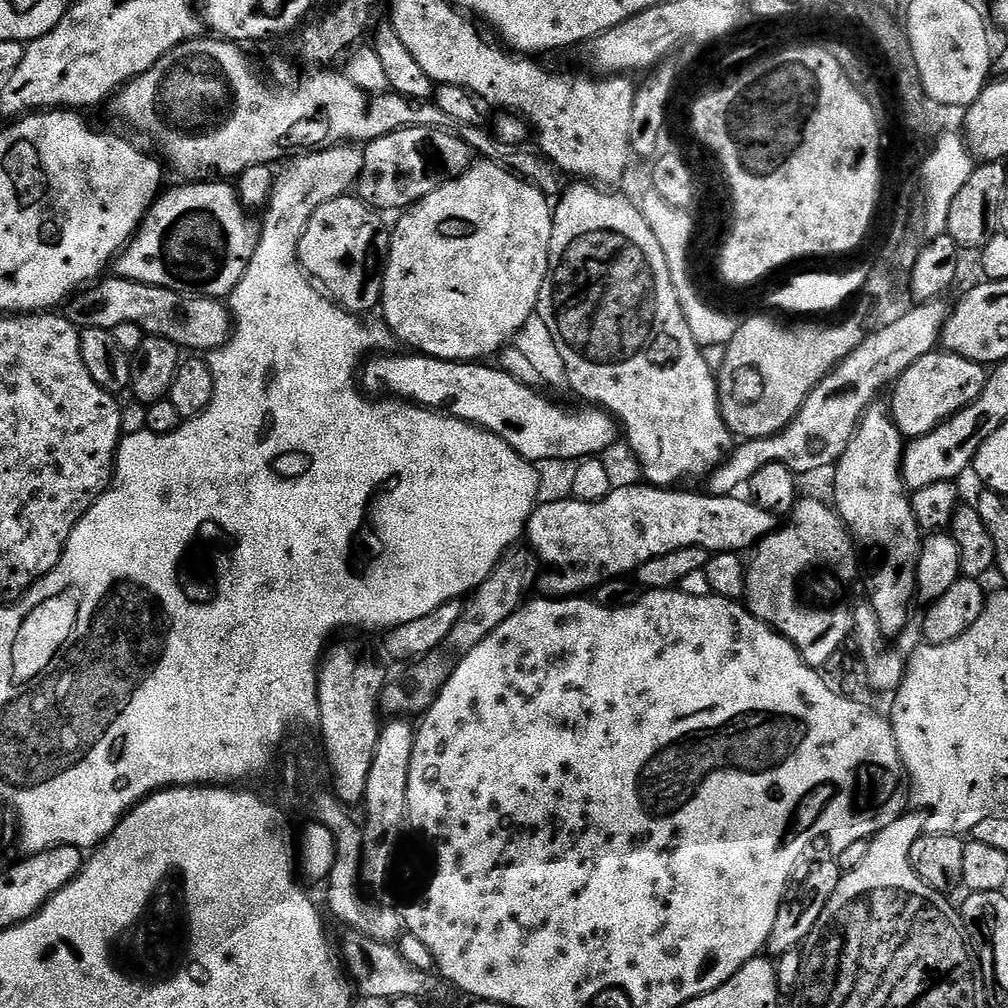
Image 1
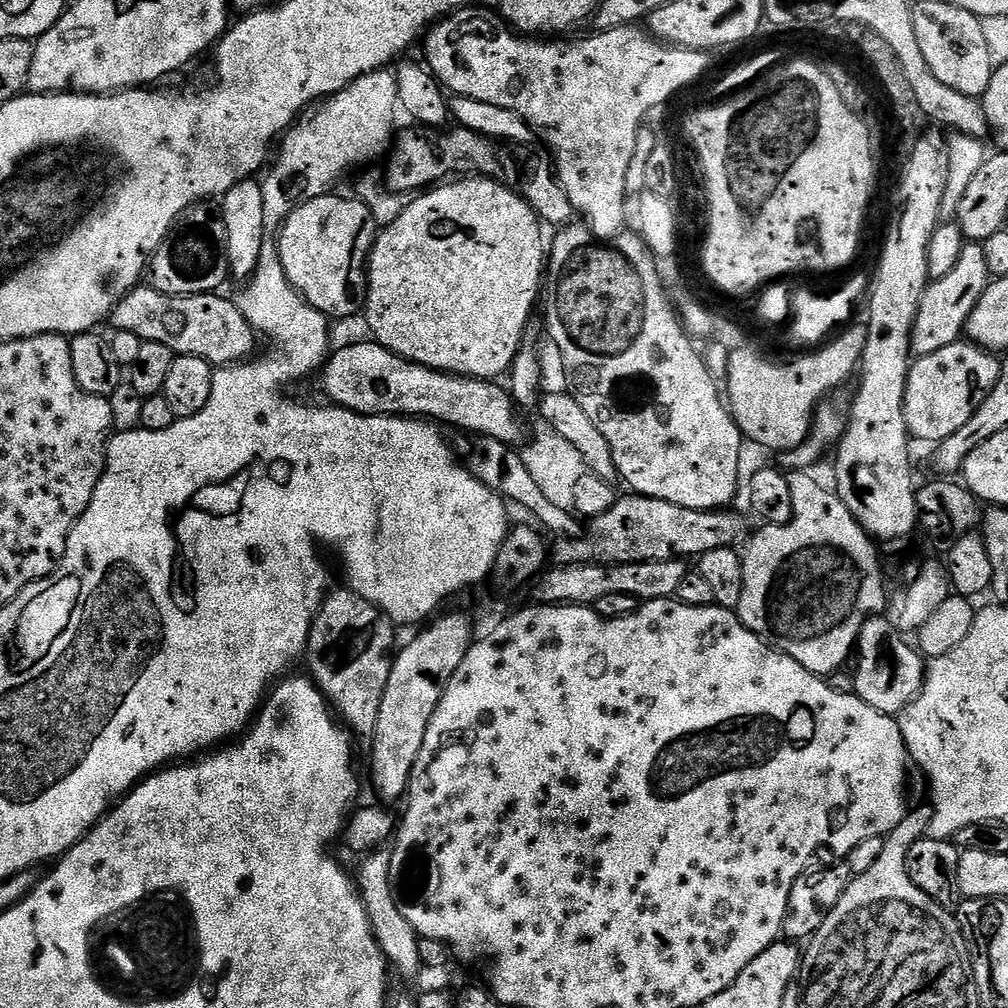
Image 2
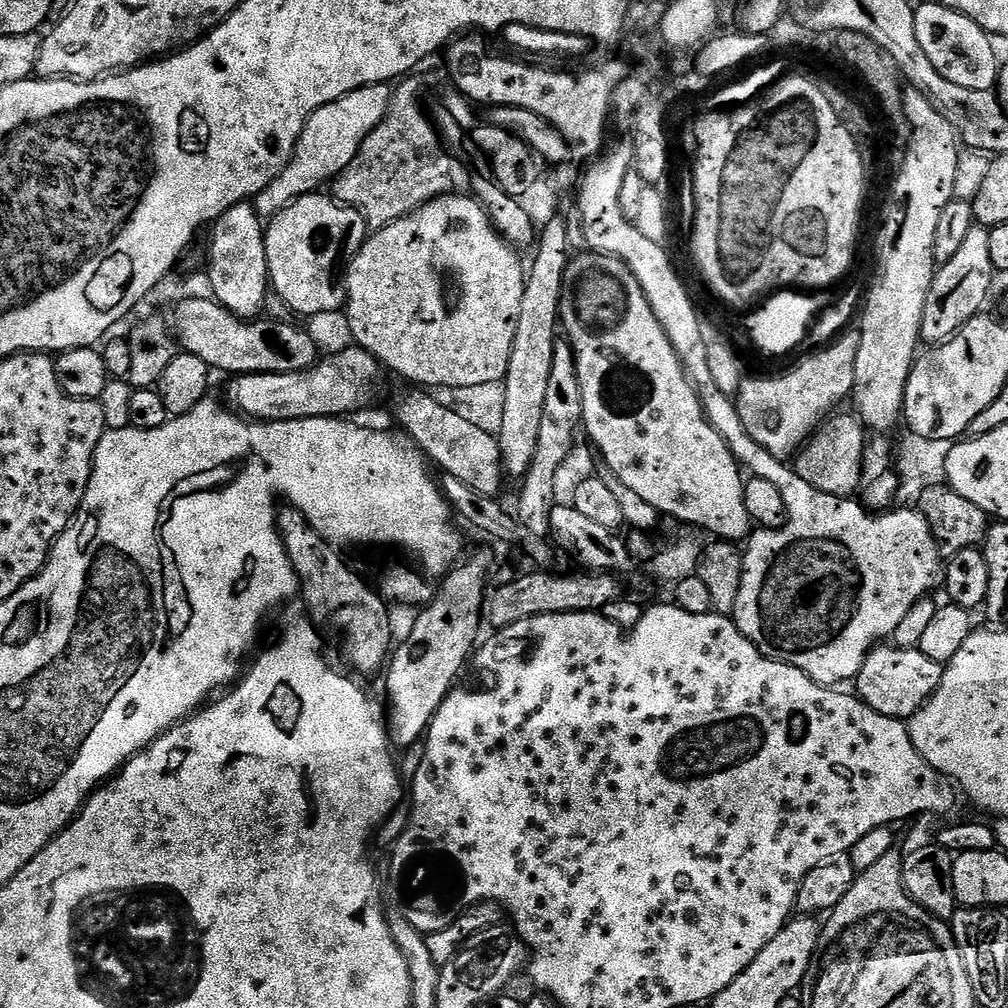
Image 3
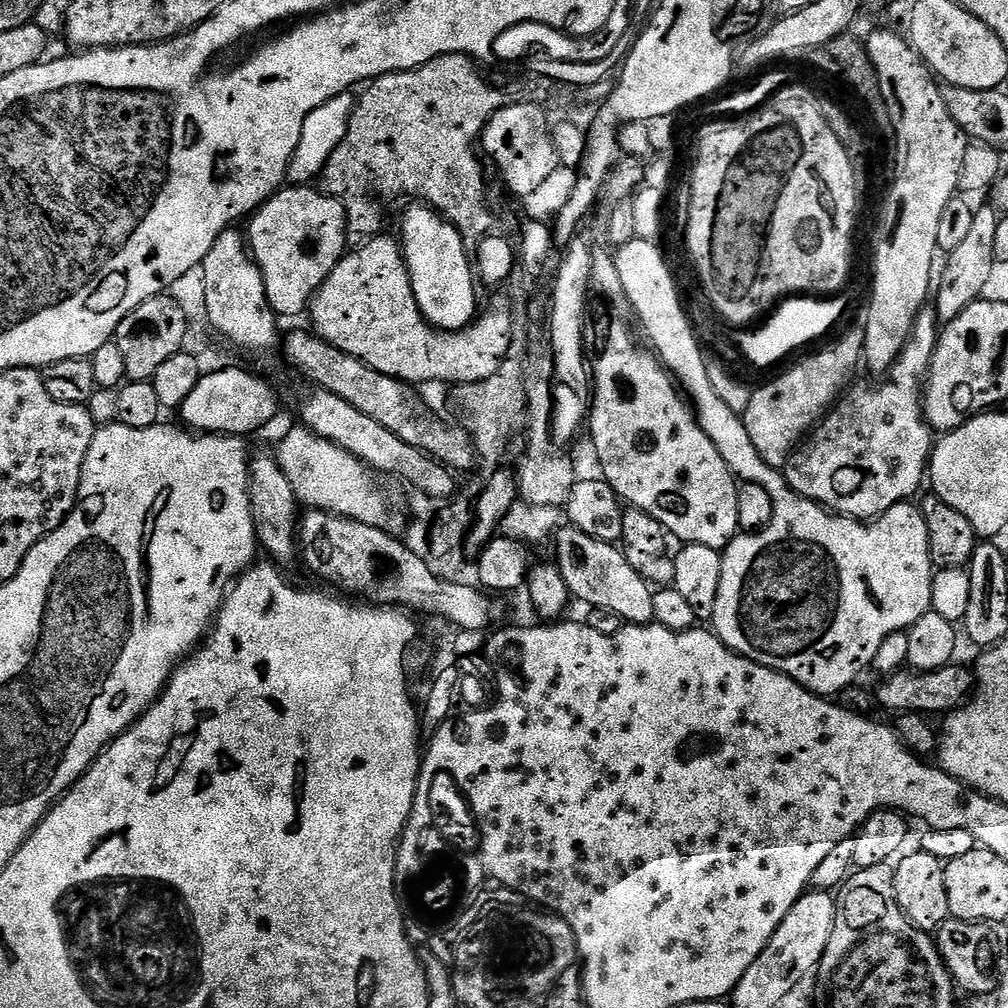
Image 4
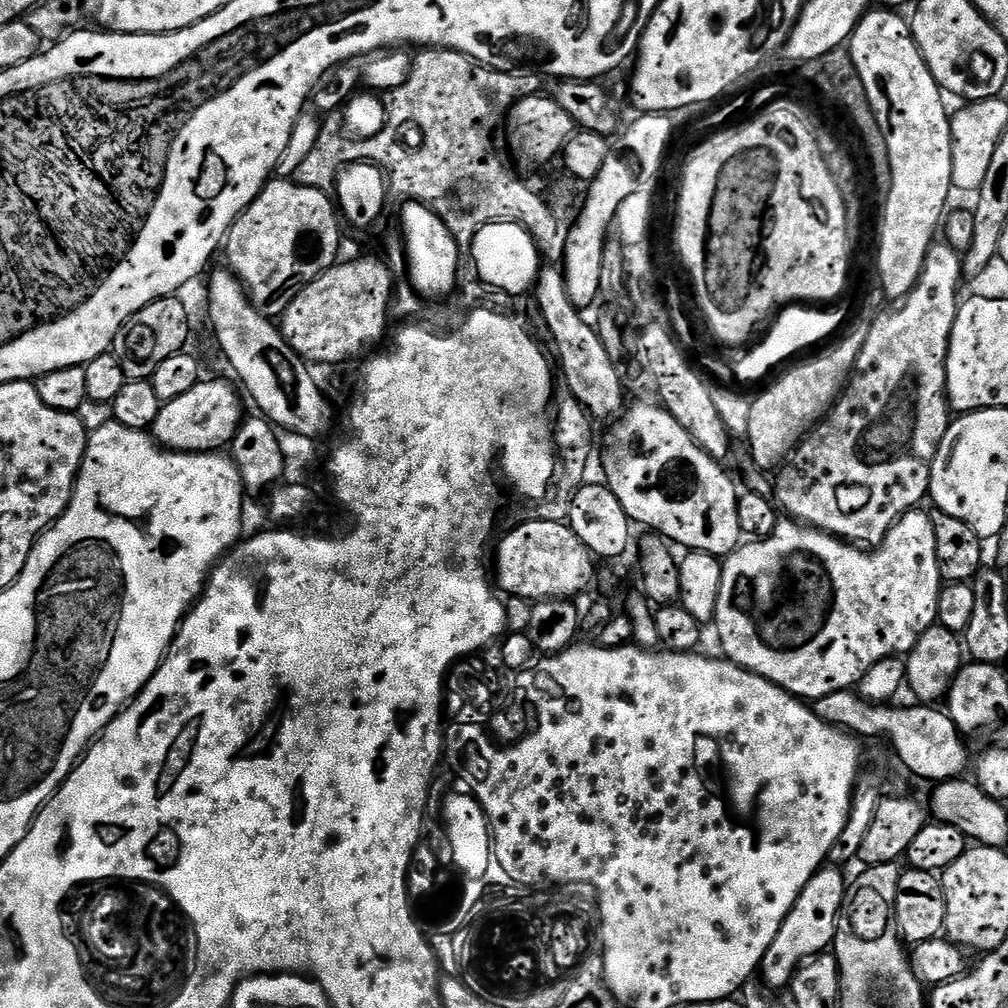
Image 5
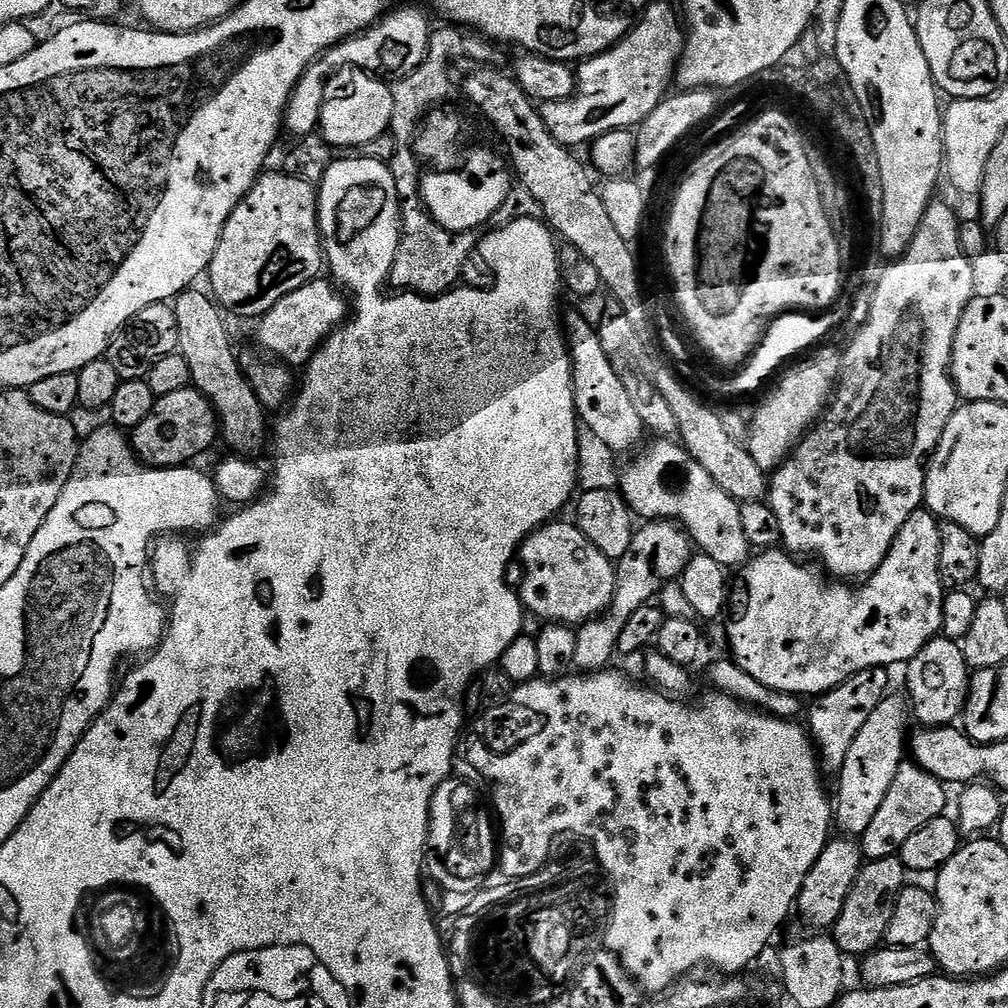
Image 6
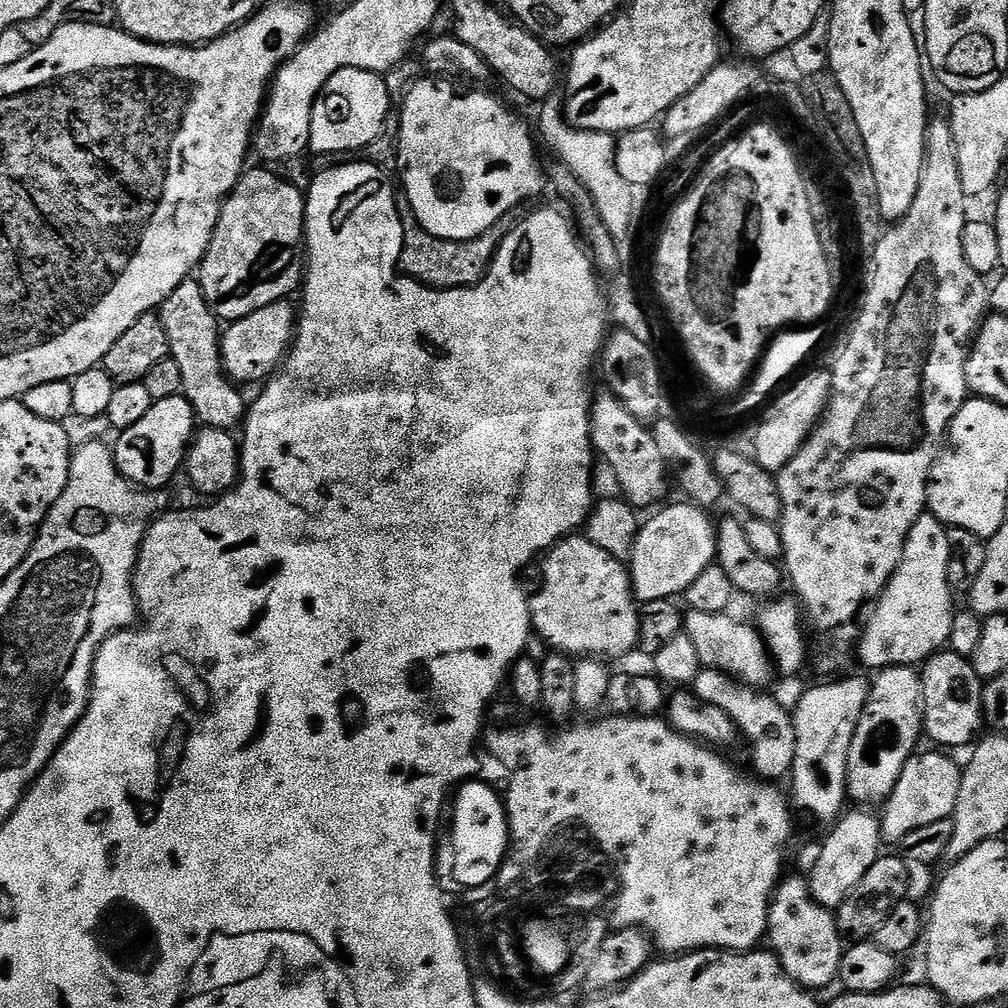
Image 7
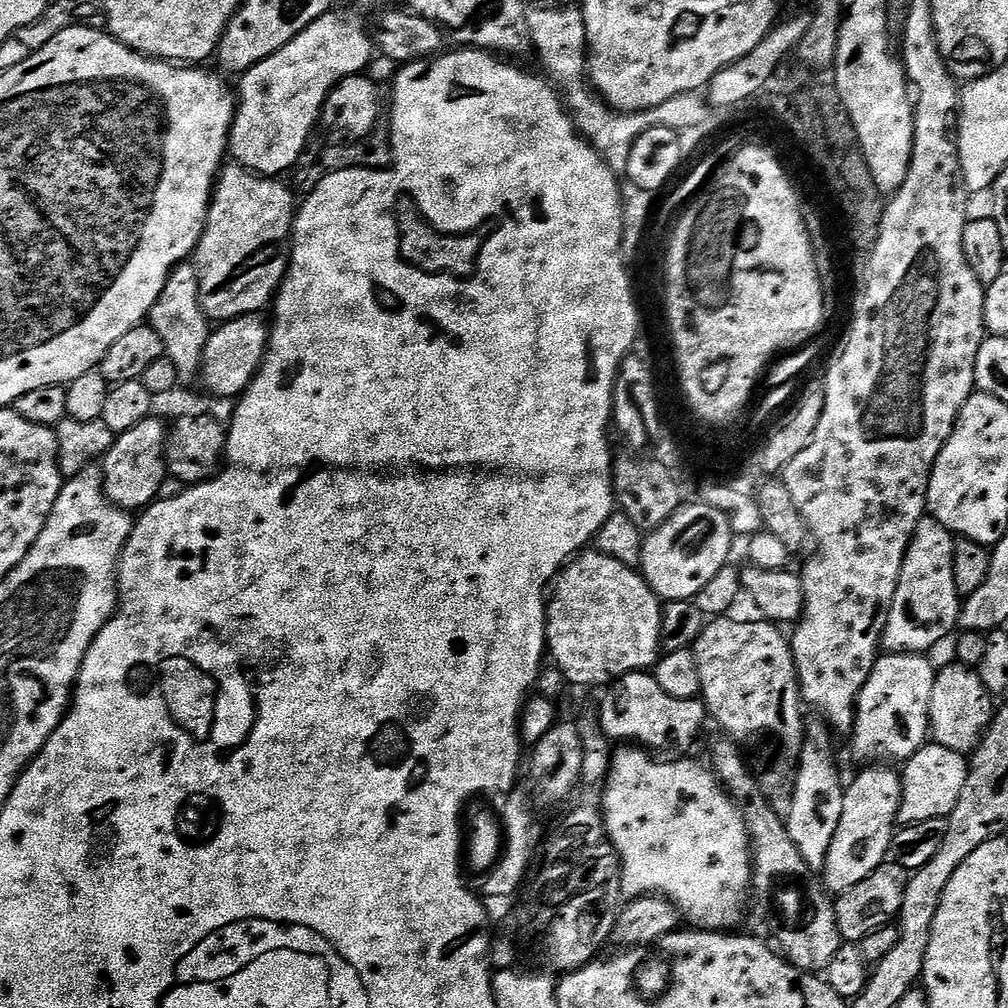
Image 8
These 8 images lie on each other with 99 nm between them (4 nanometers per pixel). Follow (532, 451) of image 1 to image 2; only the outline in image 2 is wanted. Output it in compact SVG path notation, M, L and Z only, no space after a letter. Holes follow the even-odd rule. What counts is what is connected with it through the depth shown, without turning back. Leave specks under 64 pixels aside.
M367 343L348 344L329 355L322 377L324 392L335 407L356 412L359 416L427 418L464 432L476 432L477 437L489 436L509 446L525 443L521 413L505 385L503 388L500 382L439 372L402 358L378 343Z

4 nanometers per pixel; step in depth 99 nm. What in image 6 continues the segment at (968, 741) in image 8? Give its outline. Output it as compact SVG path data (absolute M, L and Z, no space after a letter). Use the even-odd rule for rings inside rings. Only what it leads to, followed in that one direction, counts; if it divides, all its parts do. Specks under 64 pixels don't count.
M932 640L906 665L908 671L908 696L914 716L924 728L940 728L955 725L963 717L964 703L968 700L970 669L964 649L955 640Z

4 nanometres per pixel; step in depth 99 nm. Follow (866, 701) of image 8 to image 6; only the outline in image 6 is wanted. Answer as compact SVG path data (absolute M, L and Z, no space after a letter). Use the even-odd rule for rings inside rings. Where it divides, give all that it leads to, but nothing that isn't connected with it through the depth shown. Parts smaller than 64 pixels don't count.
M895 694L884 697L878 710L874 710L874 714L866 718L866 726L858 730L858 738L854 738L854 746L850 746L846 762L842 762L836 792L834 788L834 824L837 829L844 831L841 833L845 837L858 838L866 830L866 826L870 826L870 821L881 808L882 801L894 782L894 774L898 774L898 766L905 763L906 749L910 744L910 708L901 700Z

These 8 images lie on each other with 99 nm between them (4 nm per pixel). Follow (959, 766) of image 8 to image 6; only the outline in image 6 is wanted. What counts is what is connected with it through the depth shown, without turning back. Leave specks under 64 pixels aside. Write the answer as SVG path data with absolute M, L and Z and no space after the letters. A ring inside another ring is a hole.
M905 762L898 766L898 774L894 774L894 782L882 801L882 806L875 814L870 826L858 837L858 843L863 859L881 860L891 856L899 857L902 846L917 830L922 830L926 822L945 815L948 804L949 789L946 784L925 772L915 762Z

